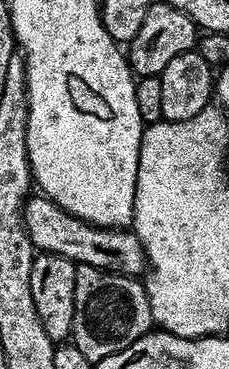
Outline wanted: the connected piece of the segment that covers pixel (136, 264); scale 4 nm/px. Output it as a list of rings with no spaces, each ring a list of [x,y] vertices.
[[[39,195],[37,199],[30,198],[25,201],[20,212],[20,223],[26,229],[28,238],[34,243],[39,253],[51,252],[73,260],[78,266],[100,268],[124,276],[137,277],[147,267],[146,252],[142,249],[140,238],[133,230],[96,228],[83,224],[75,220],[73,216],[67,216],[46,196]]]

